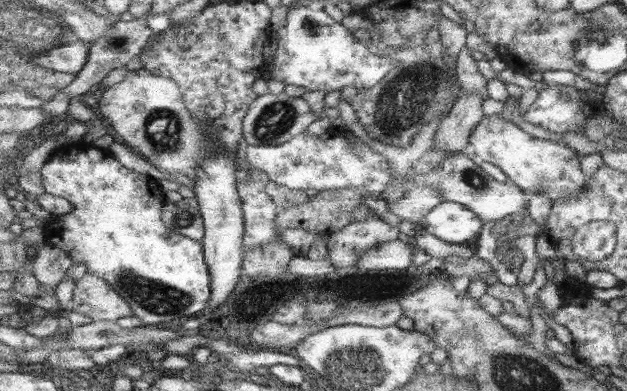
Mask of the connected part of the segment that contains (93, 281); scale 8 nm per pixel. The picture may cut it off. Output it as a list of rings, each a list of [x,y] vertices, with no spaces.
[[[86,273],[74,288],[69,309],[90,317],[92,321],[117,321],[135,315],[133,307],[100,275]]]

